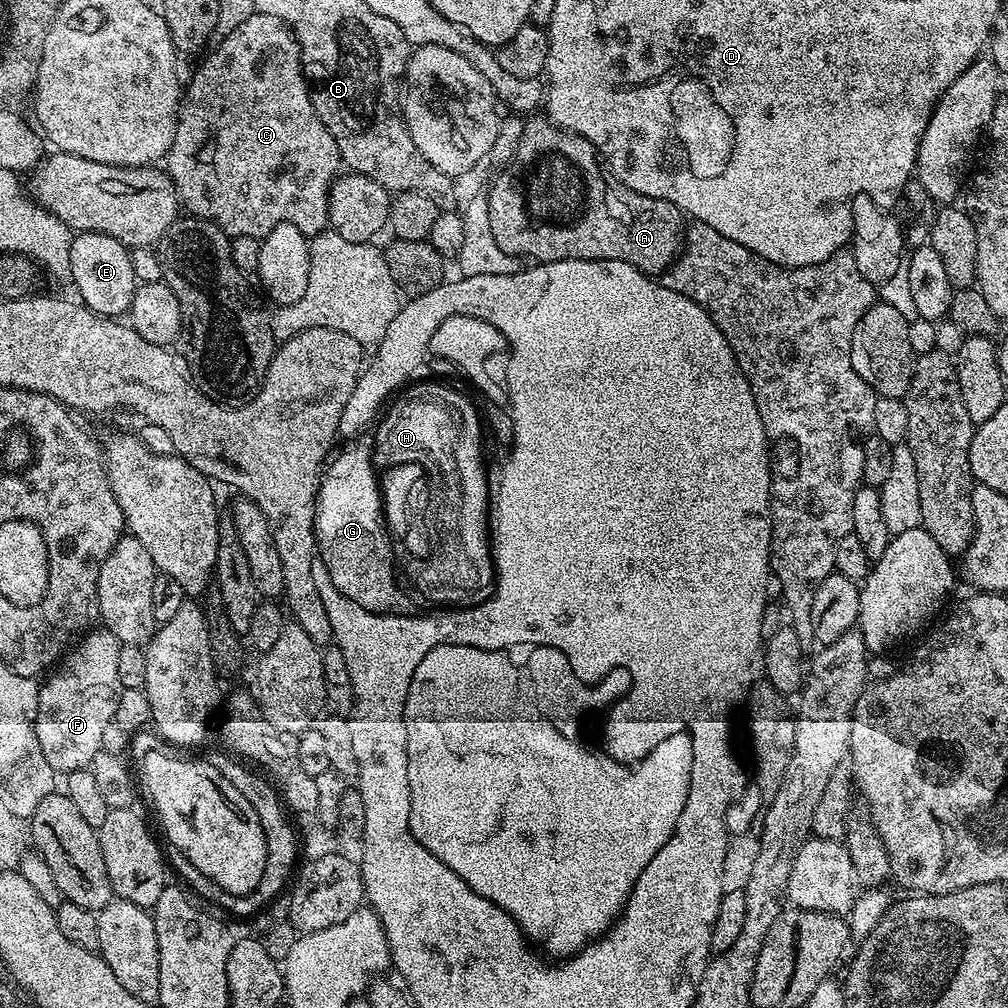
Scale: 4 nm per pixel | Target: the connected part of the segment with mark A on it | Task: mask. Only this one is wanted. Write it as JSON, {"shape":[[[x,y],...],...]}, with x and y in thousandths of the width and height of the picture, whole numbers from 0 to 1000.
{"shape":[[[532,113],[521,122],[518,129],[518,137],[512,140],[512,151],[516,163],[508,161],[503,164],[504,167],[488,185],[488,188],[483,189],[484,207],[486,208],[486,228],[490,232],[490,240],[502,248],[502,252],[513,256],[525,254],[528,260],[543,260],[546,258],[612,258],[621,260],[629,264],[634,270],[640,270],[642,274],[648,276],[654,275],[663,269],[670,261],[671,255],[675,253],[675,248],[679,240],[679,231],[681,229],[681,214],[676,210],[675,205],[669,200],[661,200],[657,196],[645,196],[633,192],[629,188],[622,187],[617,183],[612,175],[607,174],[602,166],[597,162],[597,156],[581,137],[574,135],[572,131],[564,131],[563,128],[556,126],[555,123],[548,122],[547,119],[539,114]]]}

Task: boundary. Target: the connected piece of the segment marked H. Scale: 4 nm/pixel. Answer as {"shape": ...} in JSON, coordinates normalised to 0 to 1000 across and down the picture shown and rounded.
{"shape":[[[440,379],[431,380],[435,381],[410,380],[392,394],[393,402],[380,410],[381,418],[372,422],[373,440],[369,444],[372,463],[382,466],[392,460],[414,459],[422,468],[476,472],[476,465],[482,462],[476,449],[477,414],[469,411],[463,397],[457,397],[459,388],[443,385]]]}

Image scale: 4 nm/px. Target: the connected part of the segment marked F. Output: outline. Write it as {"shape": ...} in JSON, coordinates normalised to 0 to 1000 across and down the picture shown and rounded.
{"shape":[[[96,622],[88,626],[40,679],[36,731],[53,766],[66,768],[78,762],[86,762],[93,748],[104,741],[103,729],[107,726],[107,718],[109,722],[114,715],[117,692],[121,686],[117,677],[119,641],[119,634],[109,624]]]}

